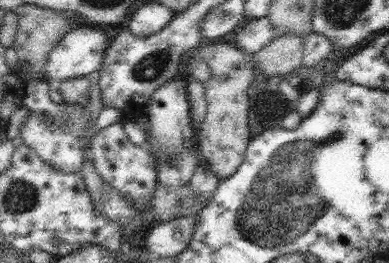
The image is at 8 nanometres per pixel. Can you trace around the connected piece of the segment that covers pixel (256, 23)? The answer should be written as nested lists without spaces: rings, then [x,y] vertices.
[[[265,17],[259,19],[247,20],[239,31],[235,40],[237,47],[243,50],[243,53],[257,53],[263,46],[266,46],[279,33],[271,20]]]

